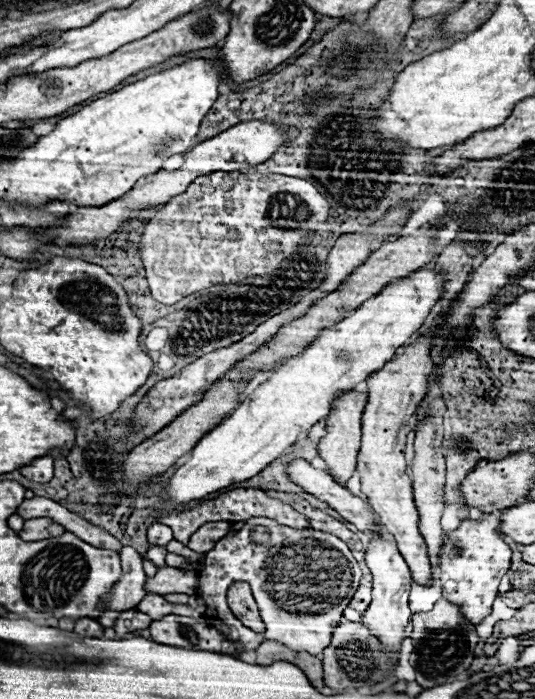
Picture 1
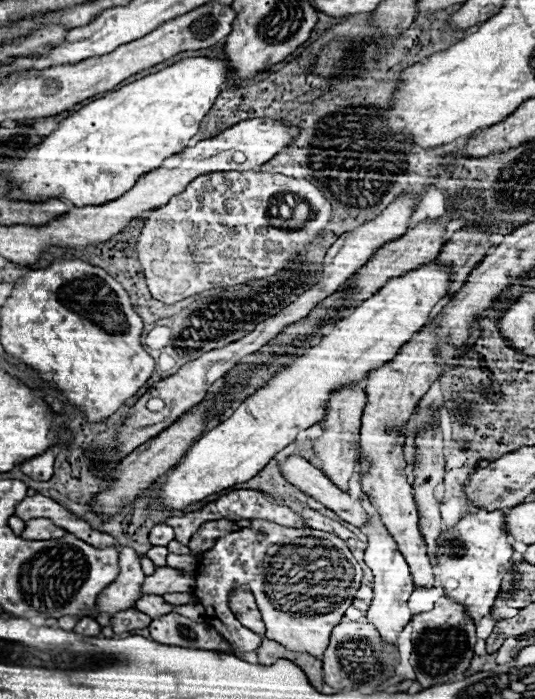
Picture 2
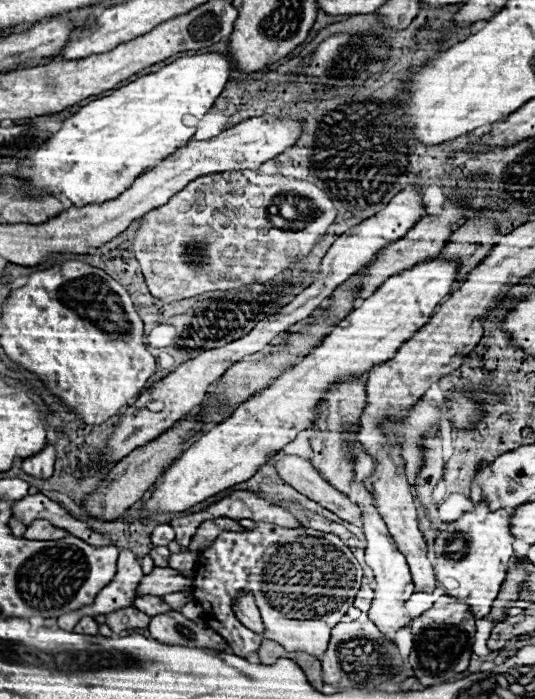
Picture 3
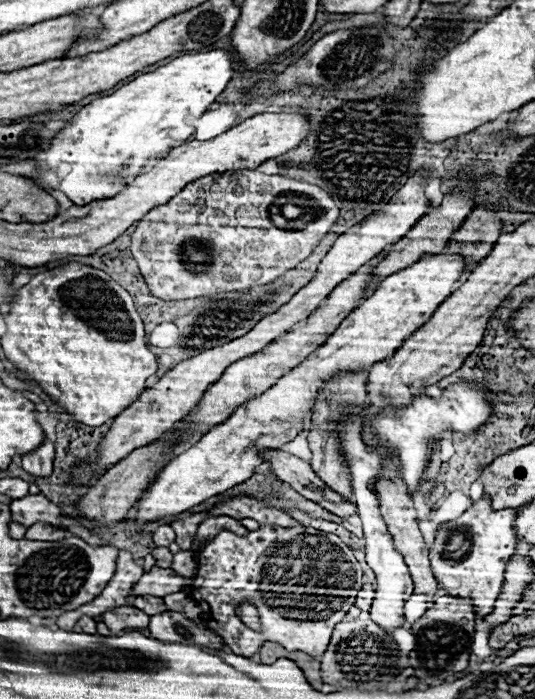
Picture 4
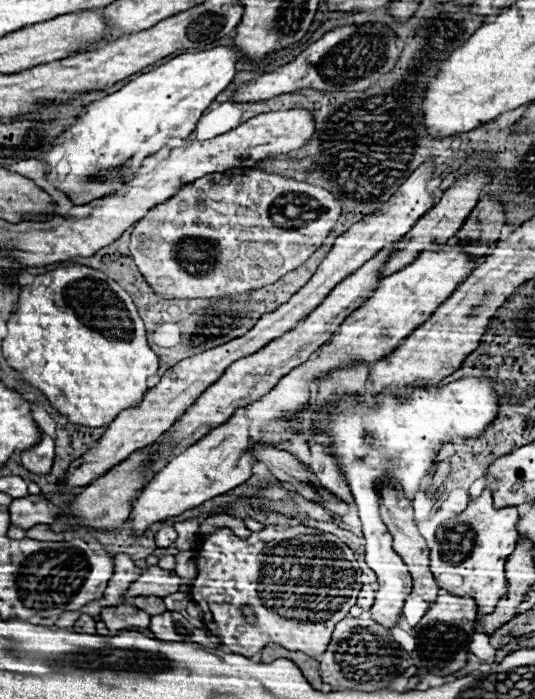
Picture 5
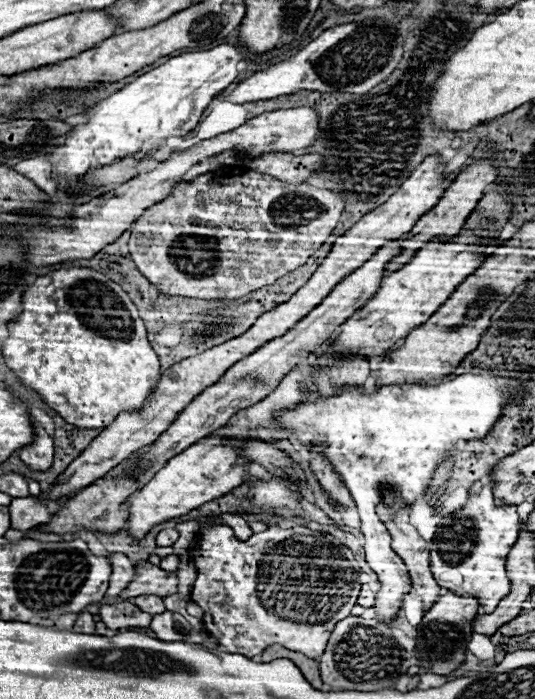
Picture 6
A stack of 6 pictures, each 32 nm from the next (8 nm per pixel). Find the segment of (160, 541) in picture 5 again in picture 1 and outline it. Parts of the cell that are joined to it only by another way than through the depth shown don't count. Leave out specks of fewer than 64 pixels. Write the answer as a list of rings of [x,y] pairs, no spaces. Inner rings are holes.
[[[152,524],[148,528],[148,540],[150,544],[158,544],[158,546],[166,546],[172,540],[172,528],[166,524]]]

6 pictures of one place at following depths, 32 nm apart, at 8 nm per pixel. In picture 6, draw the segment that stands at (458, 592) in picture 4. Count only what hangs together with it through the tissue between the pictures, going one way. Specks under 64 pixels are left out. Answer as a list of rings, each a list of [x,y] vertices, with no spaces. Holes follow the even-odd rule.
[[[492,482],[484,484],[478,494],[468,494],[466,506],[456,512],[456,564],[440,564],[440,524],[434,534],[436,554],[430,554],[432,572],[440,586],[480,600],[480,614],[492,612],[494,606],[510,590],[506,574],[506,558],[518,540],[518,512],[516,506],[496,506]]]

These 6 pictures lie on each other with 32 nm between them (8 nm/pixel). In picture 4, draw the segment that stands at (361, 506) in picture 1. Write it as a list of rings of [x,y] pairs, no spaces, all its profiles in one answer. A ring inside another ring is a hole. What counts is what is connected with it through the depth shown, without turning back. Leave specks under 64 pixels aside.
[[[266,450],[262,452],[262,460],[270,464],[272,472],[278,476],[278,480],[288,482],[296,492],[306,496],[312,502],[318,502],[332,514],[346,518],[356,512],[356,506],[348,500],[344,500],[340,494],[330,490],[310,468],[308,462],[282,452],[282,450]]]

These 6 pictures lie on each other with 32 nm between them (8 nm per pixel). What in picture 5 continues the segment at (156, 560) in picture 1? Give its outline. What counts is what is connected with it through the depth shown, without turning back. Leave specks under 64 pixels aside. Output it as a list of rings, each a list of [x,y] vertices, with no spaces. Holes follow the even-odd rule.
[[[156,548],[153,553],[159,559],[158,566],[165,570],[173,570],[176,564],[175,556],[167,554],[162,548]]]

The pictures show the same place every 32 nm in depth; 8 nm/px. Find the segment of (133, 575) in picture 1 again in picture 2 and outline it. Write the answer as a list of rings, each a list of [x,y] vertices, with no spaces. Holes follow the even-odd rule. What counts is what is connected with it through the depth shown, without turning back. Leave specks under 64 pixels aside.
[[[122,548],[118,566],[118,578],[98,596],[94,612],[114,614],[118,612],[118,608],[132,608],[136,600],[142,596],[140,586],[144,580],[144,572],[140,568],[140,556],[132,548]]]

